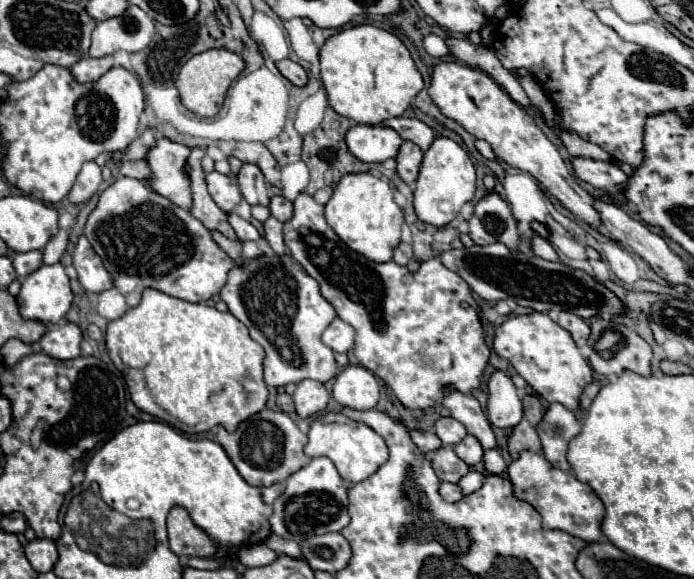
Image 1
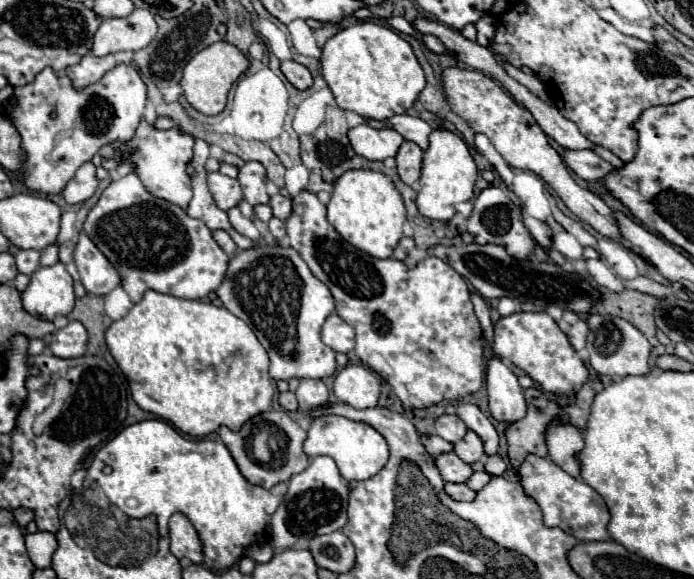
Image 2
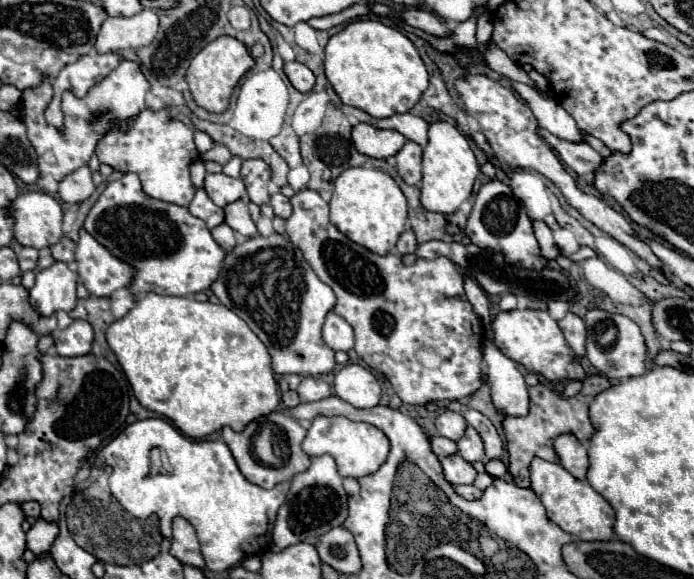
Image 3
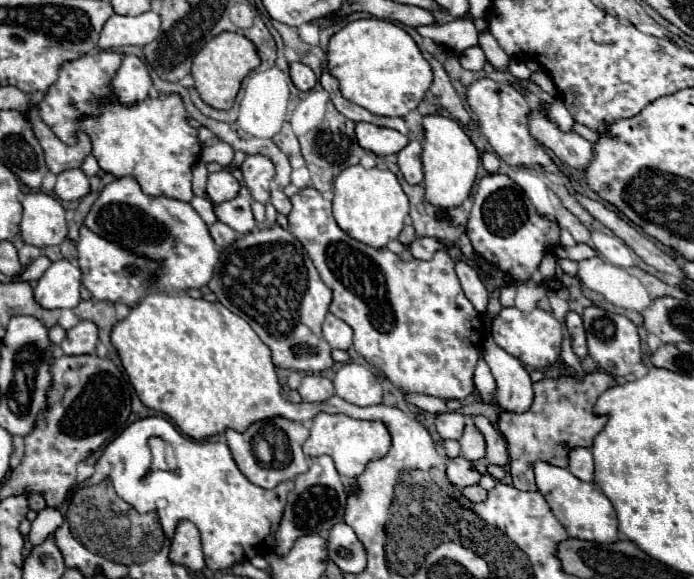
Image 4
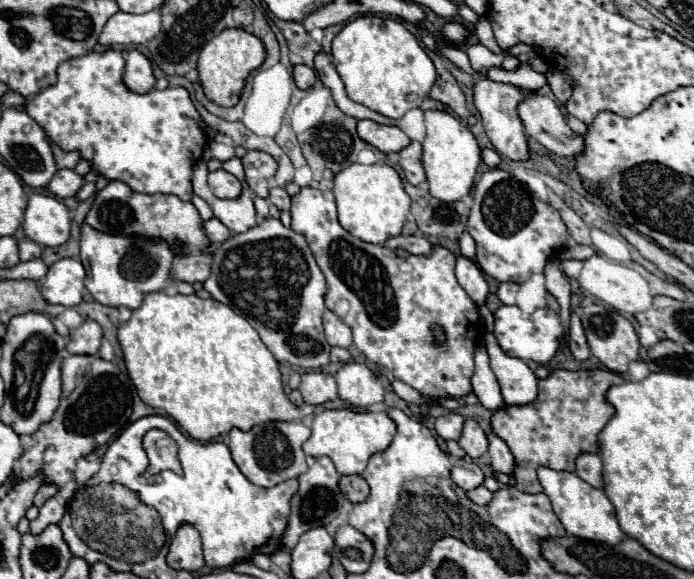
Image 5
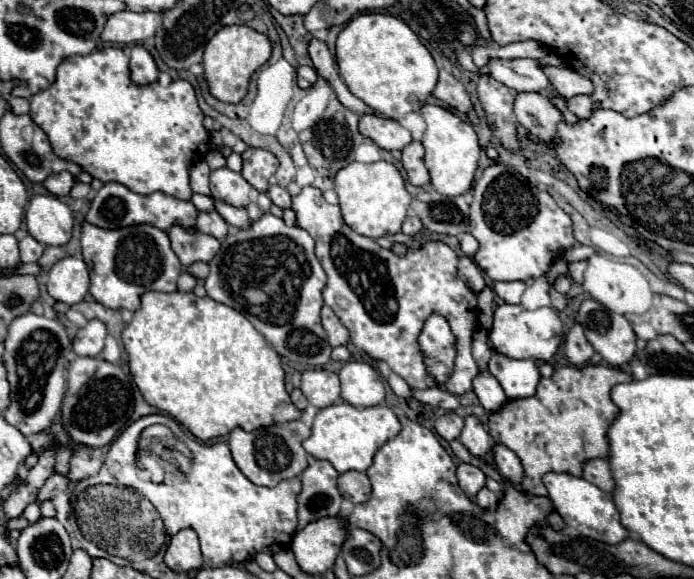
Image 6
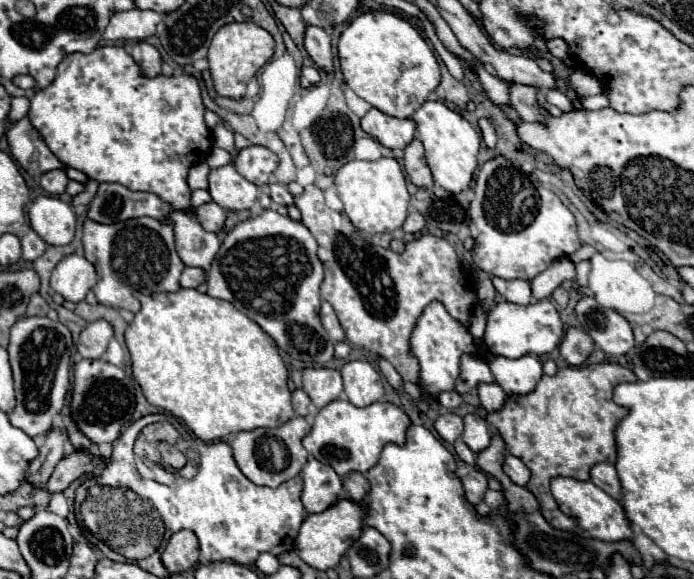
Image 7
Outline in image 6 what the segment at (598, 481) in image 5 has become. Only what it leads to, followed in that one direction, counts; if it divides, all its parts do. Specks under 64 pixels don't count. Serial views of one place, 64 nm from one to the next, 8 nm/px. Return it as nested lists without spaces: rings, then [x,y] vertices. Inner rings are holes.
[[[590,460],[584,464],[584,480],[592,482],[594,486],[598,486],[600,490],[604,490],[606,494],[614,492],[614,478],[612,478],[612,470],[610,464],[606,460]]]

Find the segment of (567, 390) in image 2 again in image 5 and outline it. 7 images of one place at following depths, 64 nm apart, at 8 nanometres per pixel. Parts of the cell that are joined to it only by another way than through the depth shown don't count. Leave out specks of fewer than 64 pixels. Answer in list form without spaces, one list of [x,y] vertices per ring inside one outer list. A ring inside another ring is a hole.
[[[500,306],[494,312],[494,320],[496,320],[494,324],[496,342],[508,356],[514,356],[520,360],[534,360],[538,364],[550,362],[550,358],[556,354],[560,340],[564,336],[564,328],[560,324],[558,312],[550,308],[538,308],[530,316],[522,316],[522,310],[518,306]]]

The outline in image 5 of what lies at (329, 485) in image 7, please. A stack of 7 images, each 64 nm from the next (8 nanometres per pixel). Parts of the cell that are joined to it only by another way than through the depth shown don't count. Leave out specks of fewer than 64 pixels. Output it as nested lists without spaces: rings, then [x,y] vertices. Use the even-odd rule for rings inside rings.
[[[326,456],[314,458],[308,472],[300,474],[298,480],[300,480],[300,488],[292,498],[292,514],[290,514],[290,522],[288,522],[288,528],[282,538],[284,550],[292,550],[296,546],[296,540],[300,538],[300,534],[304,534],[306,530],[316,528],[316,526],[330,526],[330,522],[334,522],[338,518],[342,502],[344,502],[344,496],[338,490],[340,474],[336,472],[332,460]]]

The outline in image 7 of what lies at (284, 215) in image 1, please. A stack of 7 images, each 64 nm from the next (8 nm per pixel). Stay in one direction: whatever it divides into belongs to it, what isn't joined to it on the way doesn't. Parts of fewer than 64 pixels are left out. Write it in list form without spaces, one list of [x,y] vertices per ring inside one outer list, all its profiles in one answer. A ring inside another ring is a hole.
[[[270,184],[270,198],[276,204],[286,204],[286,206],[290,206],[294,202],[294,196],[288,192],[288,188],[284,184]]]

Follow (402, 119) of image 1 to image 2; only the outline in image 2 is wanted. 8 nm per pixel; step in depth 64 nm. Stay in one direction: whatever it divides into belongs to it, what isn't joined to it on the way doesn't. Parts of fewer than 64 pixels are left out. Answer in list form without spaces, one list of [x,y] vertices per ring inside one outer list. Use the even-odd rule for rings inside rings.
[[[400,114],[400,116],[392,116],[384,122],[378,122],[378,120],[372,120],[372,118],[366,118],[366,122],[372,128],[392,128],[398,134],[402,134],[404,140],[416,142],[422,150],[428,148],[428,134],[432,132],[432,128],[422,118],[416,118],[416,116],[410,116],[410,114]]]

